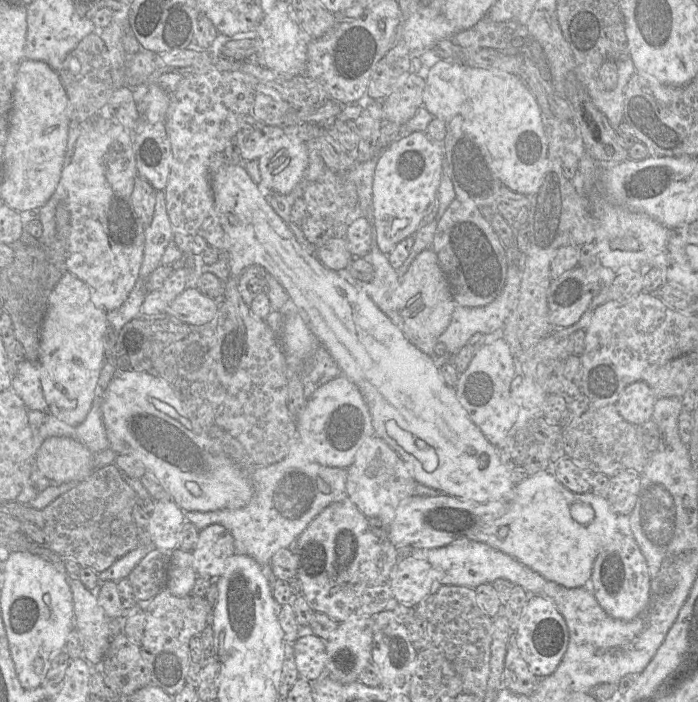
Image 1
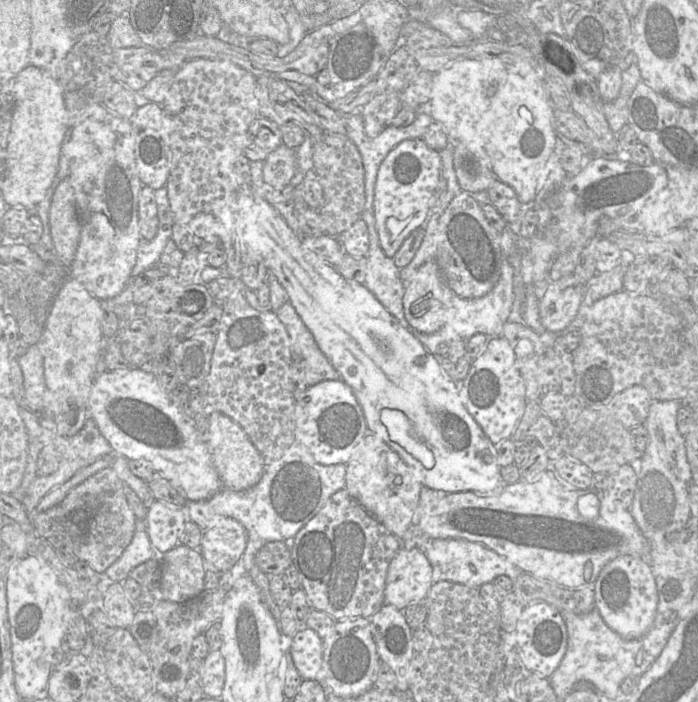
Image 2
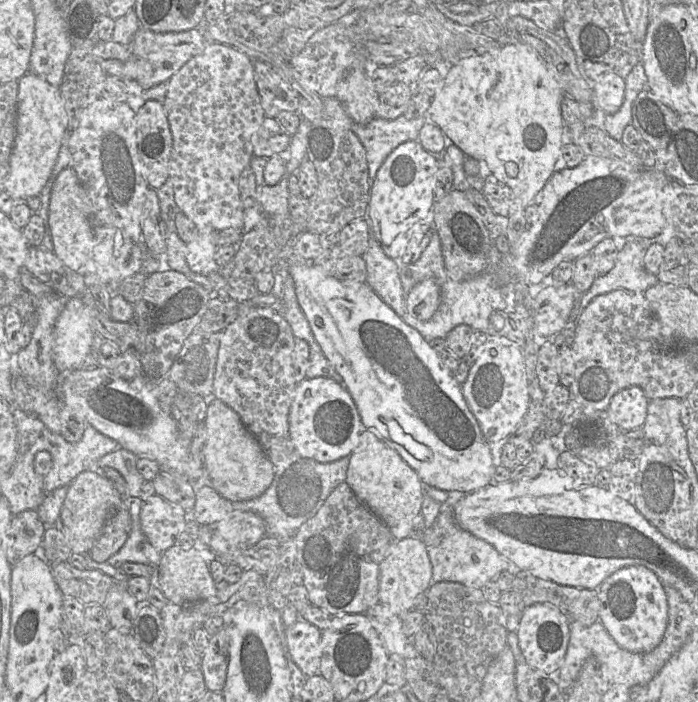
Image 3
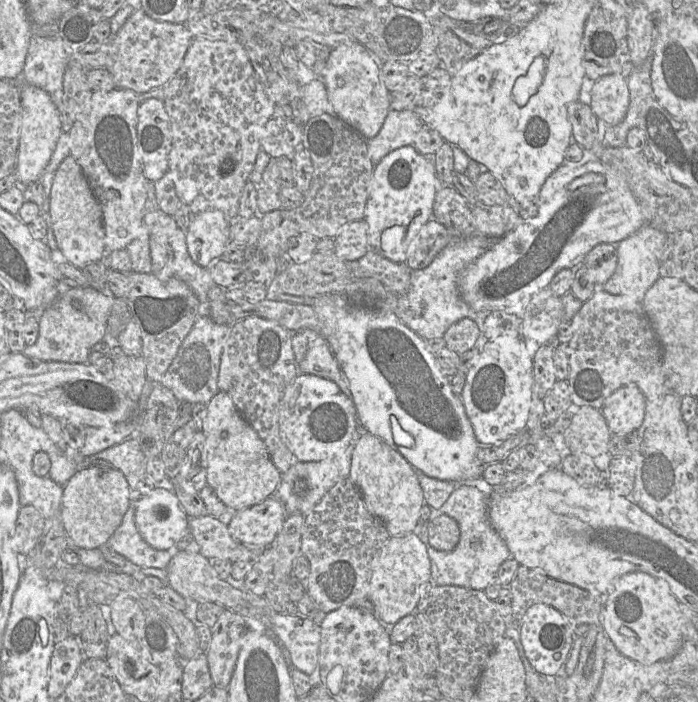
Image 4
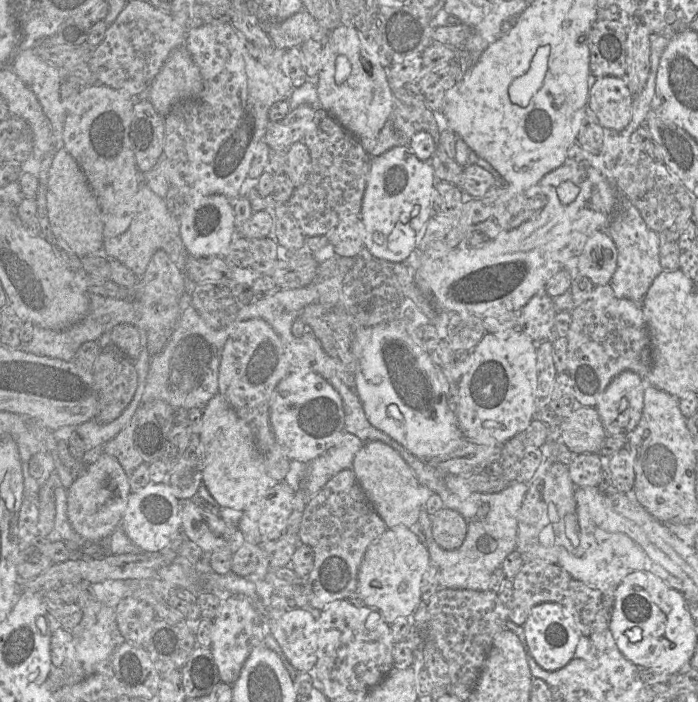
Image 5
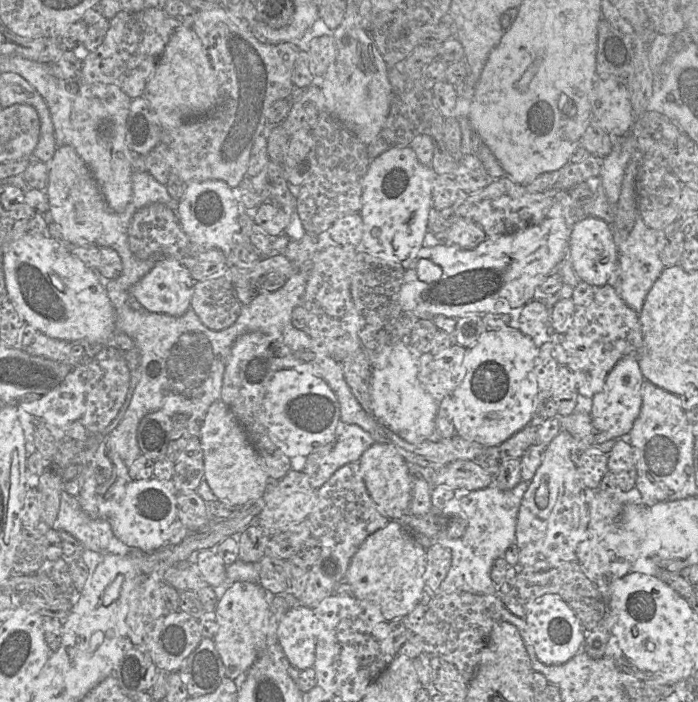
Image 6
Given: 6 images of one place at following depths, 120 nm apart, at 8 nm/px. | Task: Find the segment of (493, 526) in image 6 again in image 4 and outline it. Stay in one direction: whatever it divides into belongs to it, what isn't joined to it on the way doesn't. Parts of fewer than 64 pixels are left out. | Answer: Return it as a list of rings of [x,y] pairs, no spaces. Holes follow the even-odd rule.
[[[458,485],[440,511],[453,518],[460,527],[460,540],[450,552],[434,549],[428,541],[427,526],[417,522],[413,530],[425,545],[430,559],[431,582],[434,586],[457,586],[484,591],[497,576],[500,565],[511,557],[510,551],[500,534],[488,519],[489,495],[468,485]]]

